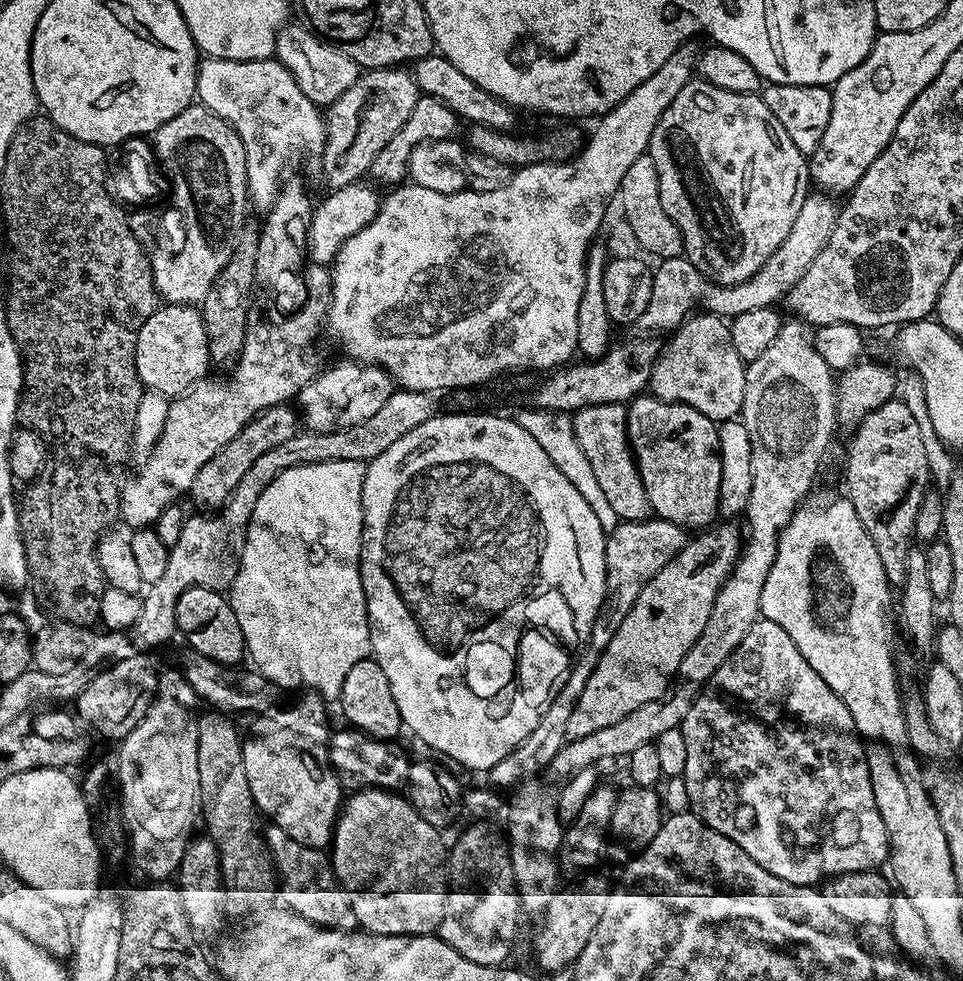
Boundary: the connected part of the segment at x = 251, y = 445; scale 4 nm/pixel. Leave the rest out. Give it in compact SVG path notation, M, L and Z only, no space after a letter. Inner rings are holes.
M291 403L270 406L259 412L237 436L230 438L230 442L222 446L222 450L218 450L218 454L214 454L214 458L210 458L210 462L206 462L206 466L202 466L202 470L198 470L198 474L194 474L190 499L200 507L197 509L223 508L238 486L238 482L242 482L246 470L250 470L250 466L254 466L254 462L258 462L258 458L266 454L266 450L274 450L274 446L294 438L297 431L298 412Z

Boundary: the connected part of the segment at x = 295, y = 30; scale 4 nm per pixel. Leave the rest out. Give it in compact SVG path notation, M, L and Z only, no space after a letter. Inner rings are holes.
M292 22L280 29L280 33L276 36L275 59L284 64L286 70L290 70L294 82L298 82L302 94L306 94L310 102L314 102L317 106L332 104L339 96L346 94L350 86L354 86L354 82L362 75L362 69L350 57L342 54L342 50L338 50L325 40L319 40L313 32L308 31L307 27L297 24Z

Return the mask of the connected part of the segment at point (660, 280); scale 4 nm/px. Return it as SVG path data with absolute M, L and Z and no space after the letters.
M809 191L808 197L802 202L802 210L798 210L798 218L794 218L794 226L790 226L790 234L782 238L782 246L778 246L778 250L774 250L774 254L770 254L770 258L766 258L763 266L746 282L716 284L704 277L685 255L660 260L652 273L650 302L646 302L646 310L642 310L635 327L641 328L644 334L667 333L679 328L696 309L721 318L731 318L746 314L746 310L762 310L779 305L779 300L781 303L787 297L798 278L810 270L810 262L818 258L822 246L826 246L838 215L838 204L832 200L835 199L823 191Z

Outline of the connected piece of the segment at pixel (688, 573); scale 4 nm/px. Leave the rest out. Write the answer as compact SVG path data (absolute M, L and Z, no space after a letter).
M736 522L722 524L721 528L713 527L693 535L638 594L617 633L598 658L574 706L566 725L568 740L586 738L586 734L594 734L594 730L606 730L606 726L614 726L618 718L626 718L626 714L638 710L638 706L646 706L646 702L662 699L669 691L678 666L682 666L682 658L686 658L686 650L698 642L698 634L702 634L706 618L710 618L714 598L740 556L741 525L739 528Z

